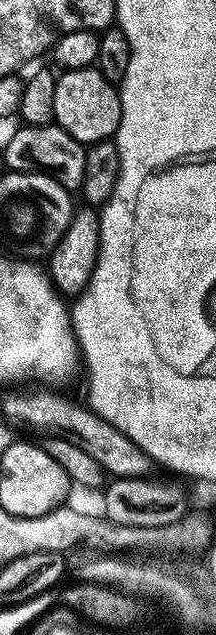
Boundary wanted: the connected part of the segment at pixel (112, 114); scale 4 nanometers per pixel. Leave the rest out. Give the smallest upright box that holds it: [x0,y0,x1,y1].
[54,69,121,147]

